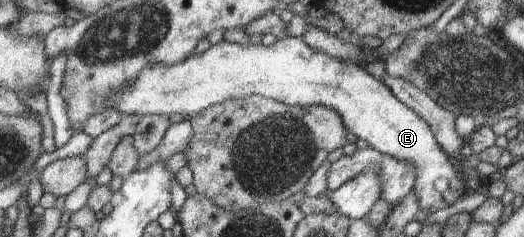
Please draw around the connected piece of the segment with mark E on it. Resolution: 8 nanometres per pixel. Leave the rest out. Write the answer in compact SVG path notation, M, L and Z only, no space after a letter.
M285 37L284 39L279 39L275 43L265 46L262 44L254 45L252 43L247 44L247 46L243 46L242 44L237 43L229 43L228 41L223 41L222 43L212 45L207 51L200 55L193 55L189 58L186 58L184 61L181 61L179 64L173 65L172 67L168 67L162 64L151 64L146 66L141 74L129 85L130 88L122 91L117 99L114 99L114 104L112 107L117 111L121 112L123 115L132 115L135 113L136 115L141 115L142 117L145 115L167 115L168 117L171 114L182 114L184 117L192 117L196 115L198 112L205 110L207 107L213 106L214 104L221 104L229 99L244 99L248 96L253 95L261 95L266 99L273 99L280 103L285 103L286 105L291 106L300 106L304 107L307 105L323 105L328 106L329 108L333 108L336 110L342 118L344 125L346 128L357 138L363 138L365 142L367 142L368 146L372 149L378 150L381 154L389 155L390 157L396 158L398 161L405 161L406 163L411 163L418 171L416 176L416 181L414 184L413 190L417 193L418 201L420 204L420 208L423 210L432 210L437 211L441 208L447 207L447 204L453 204L459 196L463 194L463 192L467 189L464 185L464 179L461 177L459 173L459 168L457 163L446 154L441 148L440 144L435 140L433 133L430 131L429 125L423 120L415 111L412 111L408 106L405 106L400 100L397 100L396 96L392 95L391 90L385 86L380 80L375 79L373 75L369 74L363 67L356 65L355 63L348 63L347 61L342 61L341 59L329 56L324 52L309 48L309 45L306 45L301 37Z

